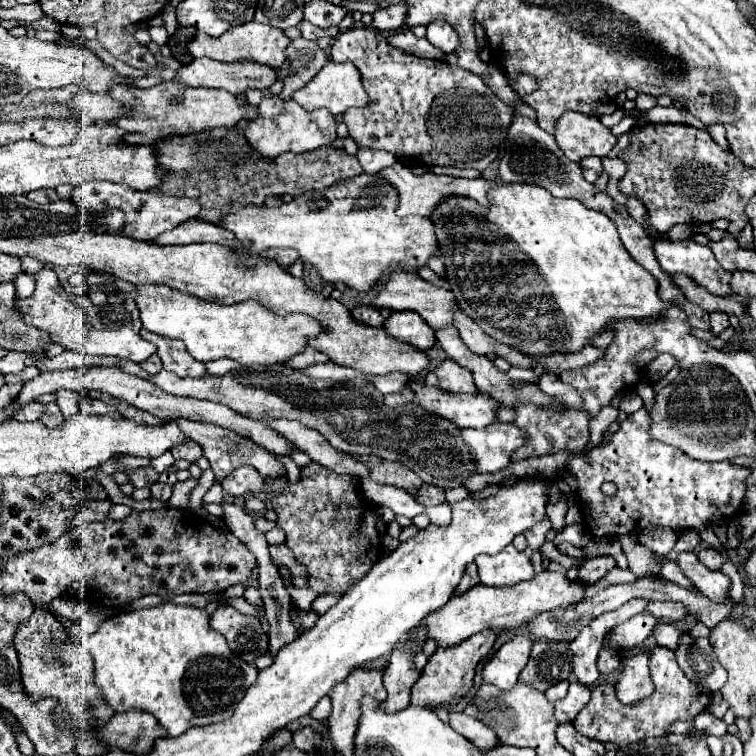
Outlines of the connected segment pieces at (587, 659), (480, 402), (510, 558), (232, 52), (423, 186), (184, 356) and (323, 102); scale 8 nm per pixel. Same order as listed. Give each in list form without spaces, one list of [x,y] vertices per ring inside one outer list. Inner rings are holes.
[[[632,599],[624,603],[620,609],[596,617],[588,627],[580,631],[580,635],[570,643],[570,651],[574,659],[574,673],[580,683],[588,687],[596,685],[596,681],[600,679],[600,673],[596,669],[596,659],[602,649],[604,635],[608,635],[608,631],[616,627],[616,623],[624,623],[630,617],[642,613],[646,605],[648,605],[646,599]]]
[[[416,379],[410,381],[410,387],[416,391],[416,397],[414,397],[416,405],[442,415],[444,419],[450,419],[460,429],[464,427],[482,429],[498,421],[496,419],[498,401],[494,401],[486,393],[452,395],[438,387],[430,387],[422,381],[416,381]]]
[[[514,545],[504,547],[496,557],[480,555],[474,559],[474,563],[478,565],[482,585],[490,585],[490,587],[516,585],[536,575],[526,553],[516,551]]]
[[[248,21],[244,25],[228,29],[220,37],[208,37],[206,33],[198,33],[194,37],[194,41],[188,45],[188,51],[194,57],[208,57],[208,59],[224,61],[224,63],[232,63],[232,61],[238,61],[238,59],[244,57],[244,59],[252,59],[252,61],[258,61],[258,63],[264,63],[264,65],[270,65],[270,67],[278,69],[286,61],[286,53],[284,51],[288,47],[288,43],[290,43],[290,39],[284,35],[284,31],[260,25],[256,21]]]
[[[396,163],[392,167],[386,167],[378,173],[380,177],[384,177],[388,183],[392,183],[398,191],[400,191],[400,205],[396,209],[396,213],[402,215],[430,215],[432,207],[436,207],[436,203],[440,203],[440,199],[448,199],[452,195],[460,195],[460,197],[468,197],[474,199],[476,203],[480,203],[482,207],[486,207],[488,201],[488,187],[496,187],[498,183],[492,179],[460,179],[460,177],[450,177],[450,175],[434,175],[434,173],[426,173],[426,175],[416,175],[412,173],[408,167],[404,167],[402,163]]]
[[[140,329],[140,335],[158,347],[158,357],[162,359],[162,365],[166,371],[172,371],[178,375],[190,375],[190,377],[202,377],[206,373],[204,365],[192,359],[192,355],[184,351],[184,343],[170,341],[160,335],[152,335],[150,331],[144,331],[144,329]]]
[[[328,61],[314,79],[310,79],[302,89],[294,91],[292,99],[298,105],[302,105],[306,111],[326,107],[334,117],[342,115],[350,107],[366,107],[368,105],[368,93],[364,93],[358,69],[352,63],[334,63],[334,61]]]

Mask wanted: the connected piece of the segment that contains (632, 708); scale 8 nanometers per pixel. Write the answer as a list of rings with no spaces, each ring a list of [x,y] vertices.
[[[656,647],[650,651],[650,673],[656,689],[648,699],[636,705],[620,705],[614,687],[608,683],[602,683],[596,689],[592,689],[592,697],[588,705],[574,719],[576,731],[602,743],[610,741],[618,747],[626,747],[628,743],[646,737],[662,737],[666,735],[666,729],[674,721],[692,721],[698,713],[708,709],[712,703],[712,693],[706,693],[704,687],[692,683],[678,667],[674,657],[676,657],[674,651],[666,647]]]

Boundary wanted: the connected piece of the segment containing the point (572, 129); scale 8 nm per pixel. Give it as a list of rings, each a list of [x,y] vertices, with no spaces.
[[[566,111],[560,117],[554,137],[564,155],[574,163],[580,163],[590,155],[604,157],[618,141],[618,137],[612,135],[612,131],[604,127],[598,117],[580,115],[576,111]]]

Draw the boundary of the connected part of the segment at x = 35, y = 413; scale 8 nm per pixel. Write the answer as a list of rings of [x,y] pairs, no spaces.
[[[26,403],[24,407],[16,409],[16,415],[12,415],[12,419],[16,419],[16,421],[36,421],[36,419],[40,419],[42,413],[44,413],[44,405]]]

